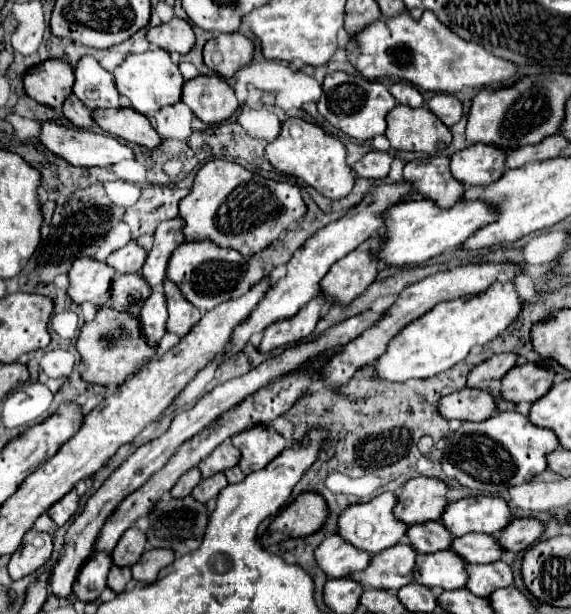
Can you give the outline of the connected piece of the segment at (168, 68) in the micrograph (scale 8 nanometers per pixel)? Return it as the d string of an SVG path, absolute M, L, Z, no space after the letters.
M152 48L144 54L130 54L114 72L114 80L120 94L126 96L130 100L130 106L142 114L150 114L164 106L180 102L180 94L184 86L184 78L178 66L172 62L170 54L162 48Z

